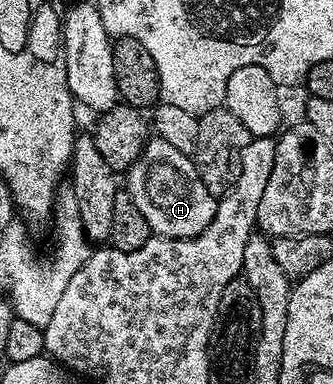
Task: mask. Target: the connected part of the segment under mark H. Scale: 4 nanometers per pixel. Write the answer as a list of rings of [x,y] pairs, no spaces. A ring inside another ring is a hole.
[[[156,135],[147,140],[141,157],[125,170],[124,189],[130,194],[132,203],[136,203],[140,215],[148,219],[151,234],[160,237],[198,237],[200,231],[212,223],[212,215],[216,215],[218,201],[215,194],[204,187],[193,156],[176,151],[176,147],[164,143],[164,139]]]

